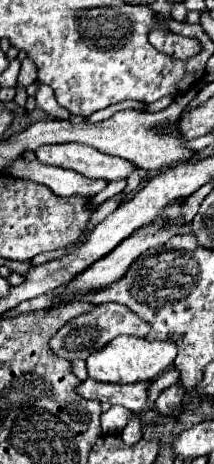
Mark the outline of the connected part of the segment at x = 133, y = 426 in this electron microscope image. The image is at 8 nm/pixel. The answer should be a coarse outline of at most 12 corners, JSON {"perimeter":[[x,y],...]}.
{"perimeter":[[129,417],[121,437],[129,445],[143,437],[141,419]]}

